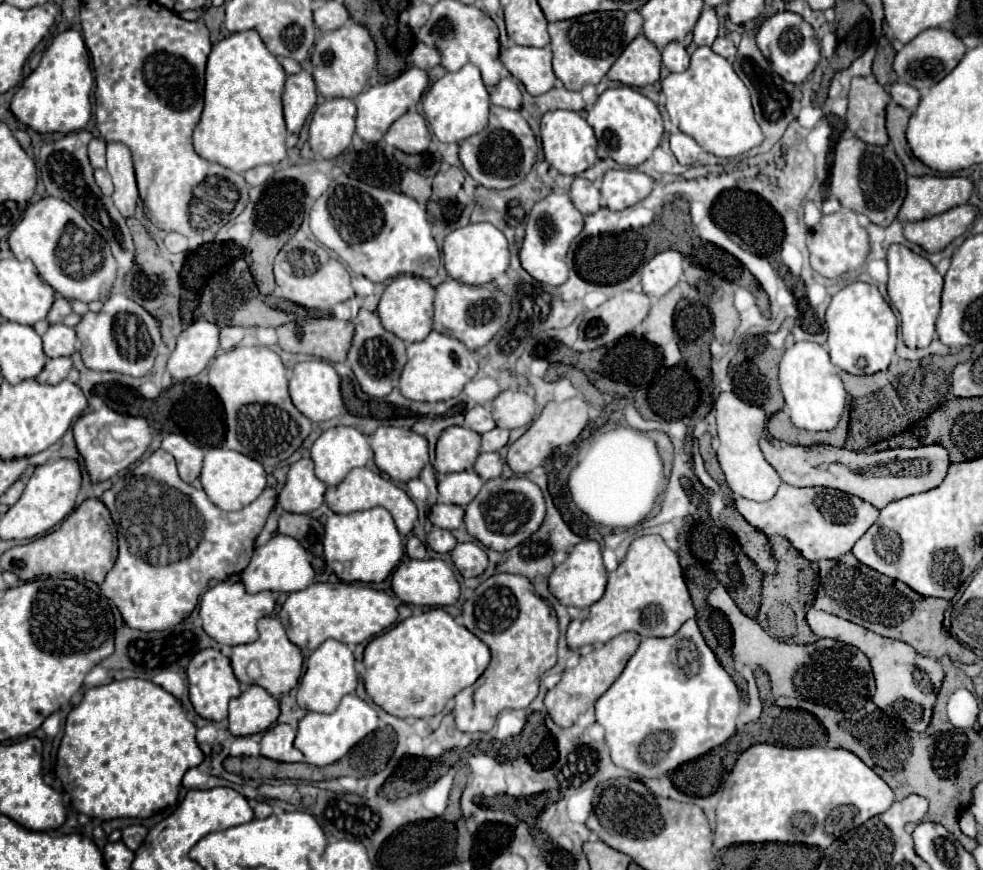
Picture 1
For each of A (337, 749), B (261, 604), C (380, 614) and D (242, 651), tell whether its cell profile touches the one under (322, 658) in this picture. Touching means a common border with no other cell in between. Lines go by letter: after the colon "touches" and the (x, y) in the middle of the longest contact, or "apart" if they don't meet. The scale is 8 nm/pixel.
A: touches (332, 711)
B: apart
C: touches (328, 639)
D: touches (303, 665)

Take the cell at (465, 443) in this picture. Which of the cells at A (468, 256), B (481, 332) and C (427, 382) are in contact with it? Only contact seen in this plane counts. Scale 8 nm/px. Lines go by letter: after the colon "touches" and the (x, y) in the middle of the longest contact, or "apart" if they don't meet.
A: apart
B: apart
C: apart

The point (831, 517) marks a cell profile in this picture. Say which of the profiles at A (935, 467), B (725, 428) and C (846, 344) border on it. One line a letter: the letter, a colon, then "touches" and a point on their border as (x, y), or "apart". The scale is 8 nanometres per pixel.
A: touches (835, 489)
B: touches (765, 500)
C: apart

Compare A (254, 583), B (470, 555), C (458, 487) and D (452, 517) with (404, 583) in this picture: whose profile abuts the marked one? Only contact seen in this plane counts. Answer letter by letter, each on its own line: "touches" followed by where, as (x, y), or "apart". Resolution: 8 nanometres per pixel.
A: apart
B: touches (454, 570)
C: apart
D: apart

